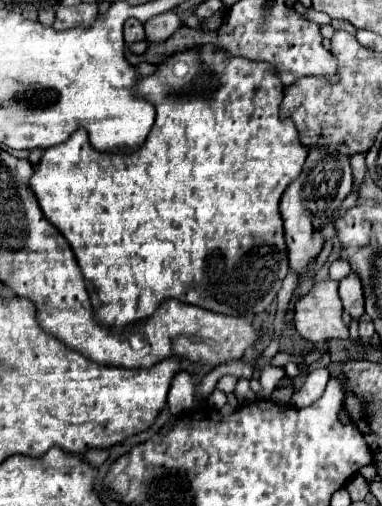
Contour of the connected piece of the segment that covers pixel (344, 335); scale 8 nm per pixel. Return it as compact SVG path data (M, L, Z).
M316 282L310 294L296 302L294 326L298 334L308 342L322 342L326 338L340 338L352 342L348 328L342 322L338 282Z

